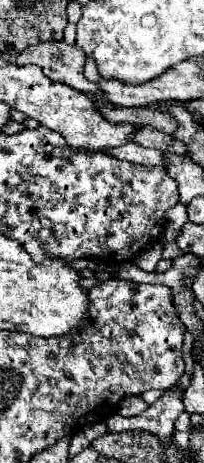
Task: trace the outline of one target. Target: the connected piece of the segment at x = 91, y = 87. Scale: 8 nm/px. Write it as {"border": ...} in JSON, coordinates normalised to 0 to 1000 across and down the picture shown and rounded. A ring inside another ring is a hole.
{"border":[[[211,91],[211,95],[142,99],[83,125],[83,143],[172,138],[211,151],[211,160],[230,168],[436,203],[495,229],[574,233],[574,225],[534,220],[475,181],[436,177],[407,164],[407,134],[417,134],[407,112],[387,112],[387,104],[368,104],[368,99],[328,99],[319,91],[299,91],[299,95]]]}

